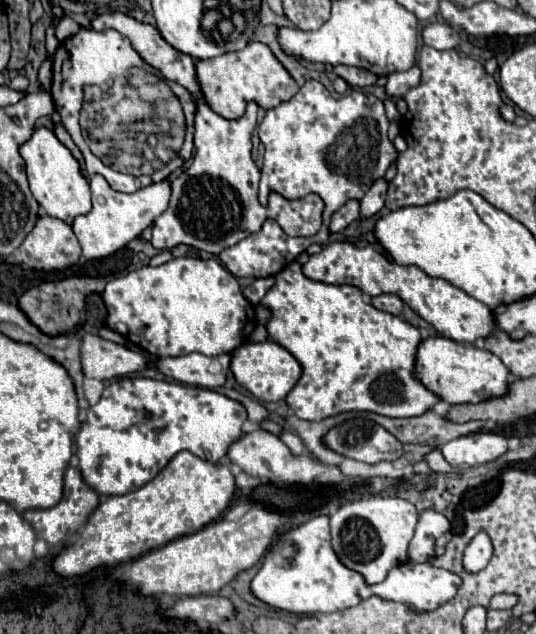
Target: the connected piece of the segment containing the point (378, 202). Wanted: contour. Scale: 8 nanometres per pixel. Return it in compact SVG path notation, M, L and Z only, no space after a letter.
M386 180L374 182L374 186L366 192L366 196L360 200L360 220L368 220L374 214L378 214L384 208L384 198L386 198L388 184Z

